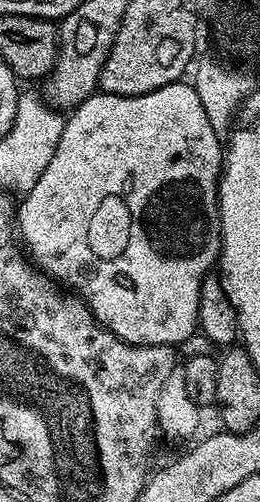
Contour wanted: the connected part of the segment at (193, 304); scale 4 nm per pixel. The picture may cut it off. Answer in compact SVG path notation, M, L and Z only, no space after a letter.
M180 80L165 84L165 88L157 88L157 92L128 98L96 92L66 115L61 140L57 140L57 152L53 152L49 168L45 168L37 184L33 184L33 188L22 195L23 203L20 201L17 206L18 237L30 261L56 282L66 284L77 292L91 309L91 314L99 325L116 334L122 342L134 346L178 347L185 336L196 333L199 325L201 284L219 261L219 180L223 172L224 153L224 143L209 124L204 105L190 81Z

